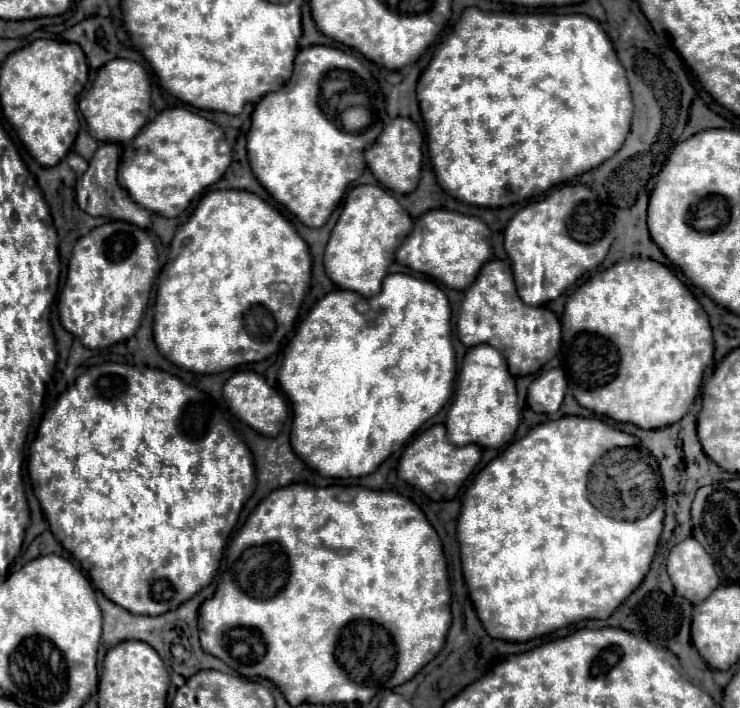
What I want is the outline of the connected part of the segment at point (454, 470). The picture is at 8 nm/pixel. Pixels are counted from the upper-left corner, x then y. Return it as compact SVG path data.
M433 425L425 429L423 433L419 433L405 447L401 461L399 461L399 477L407 481L409 485L421 489L435 501L453 499L459 493L463 481L471 475L471 471L479 463L479 459L481 459L481 449L477 445L465 445L465 447L451 445L445 437L445 427Z

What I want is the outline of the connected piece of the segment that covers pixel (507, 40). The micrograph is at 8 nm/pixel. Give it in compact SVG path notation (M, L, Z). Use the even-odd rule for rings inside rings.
M471 7L463 11L461 19L453 27L447 41L437 49L431 63L423 71L417 83L417 99L421 107L421 115L427 129L427 149L437 175L437 183L455 199L479 205L479 207L509 207L510 205L528 201L528 204L557 185L566 183L575 177L575 173L585 173L605 159L613 157L623 145L629 127L631 127L631 89L625 77L625 69L617 59L617 53L611 45L607 33L599 27L599 23L587 15L569 14L517 14L506 12L489 12Z

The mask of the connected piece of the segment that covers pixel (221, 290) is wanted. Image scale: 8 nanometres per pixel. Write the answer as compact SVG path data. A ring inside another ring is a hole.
M217 191L207 192L207 195L199 201L197 209L189 217L187 223L183 223L171 243L169 251L169 261L165 263L159 283L157 283L157 303L155 303L155 323L153 323L153 339L163 357L167 357L173 365L183 367L193 373L203 373L203 375L213 375L213 373L223 373L227 369L239 367L243 363L253 363L253 361L263 361L269 355L273 355L281 339L287 335L287 331L293 327L295 317L299 313L301 301L305 297L305 291L311 281L311 255L307 243L299 237L299 233L293 229L293 225L287 221L276 208L257 197L255 193L249 191Z

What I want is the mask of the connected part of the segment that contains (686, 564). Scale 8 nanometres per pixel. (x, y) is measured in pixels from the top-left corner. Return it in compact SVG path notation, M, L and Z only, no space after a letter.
M693 537L677 543L667 557L667 573L675 591L693 605L705 601L719 585L713 559Z

